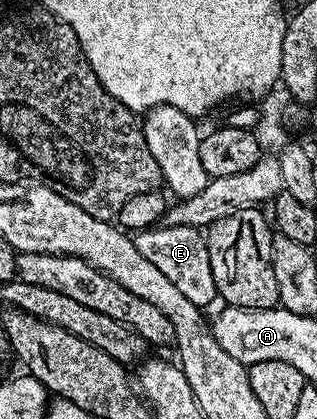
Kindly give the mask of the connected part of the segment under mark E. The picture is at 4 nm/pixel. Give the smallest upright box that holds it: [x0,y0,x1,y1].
[135,225,218,309]

